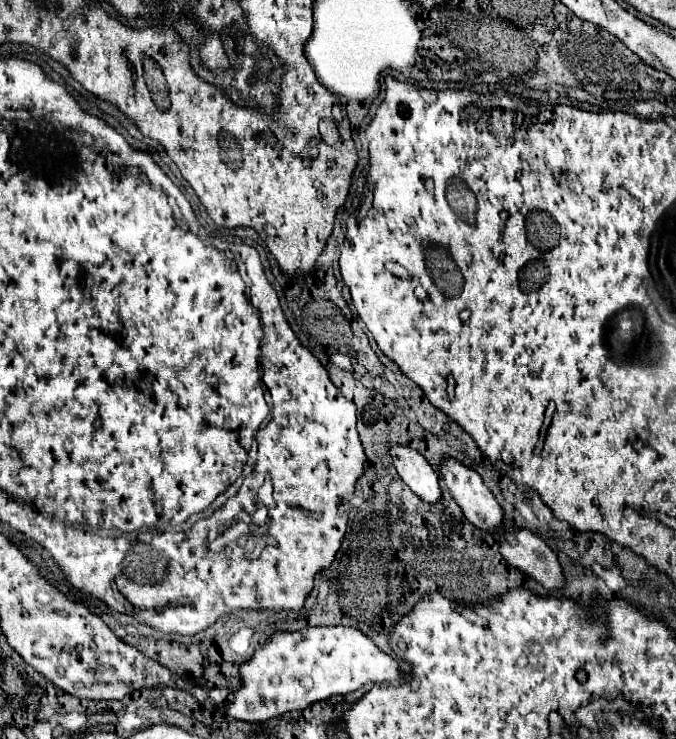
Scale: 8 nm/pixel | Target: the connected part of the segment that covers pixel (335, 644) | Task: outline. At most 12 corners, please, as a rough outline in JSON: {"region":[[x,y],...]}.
{"region":[[350,626],[276,630],[240,664],[226,711],[266,722],[392,682]]}

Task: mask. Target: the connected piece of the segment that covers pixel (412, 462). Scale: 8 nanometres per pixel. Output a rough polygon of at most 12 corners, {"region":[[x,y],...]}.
{"region":[[398,444],[398,476],[430,504],[440,500],[438,472],[420,452]]}

